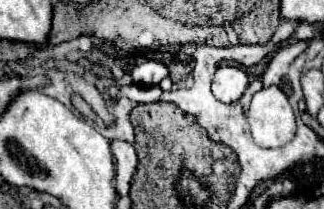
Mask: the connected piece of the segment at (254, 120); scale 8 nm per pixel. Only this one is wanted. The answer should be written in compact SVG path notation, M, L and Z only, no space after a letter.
M268 86L256 92L246 116L252 138L262 148L280 148L296 134L292 106L288 96L278 86Z

